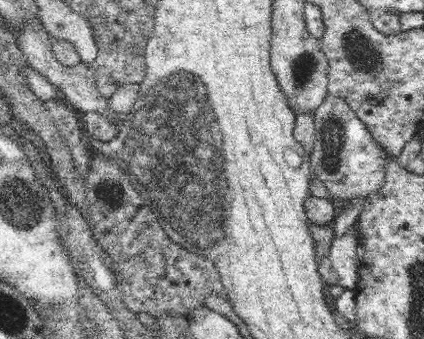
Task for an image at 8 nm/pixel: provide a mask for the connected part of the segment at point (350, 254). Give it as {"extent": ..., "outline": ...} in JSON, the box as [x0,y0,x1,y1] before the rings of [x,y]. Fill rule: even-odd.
{"extent":[328,220,363,289],"outline":[[[356,220],[344,236],[336,236],[333,239],[328,252],[328,261],[337,274],[336,283],[346,289],[355,288],[359,281],[359,271],[363,269],[356,255],[356,247],[360,245],[357,241],[359,233]]]}

